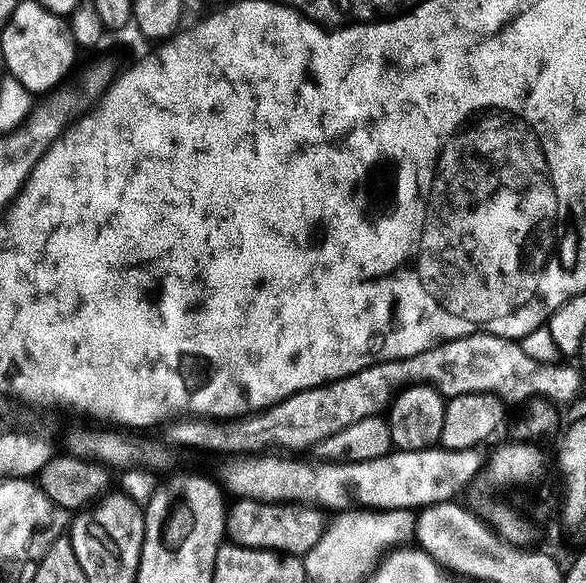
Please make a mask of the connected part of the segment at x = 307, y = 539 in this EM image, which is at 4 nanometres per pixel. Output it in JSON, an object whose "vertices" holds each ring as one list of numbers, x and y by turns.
{"vertices":[[238,498,226,510,226,536,229,543,245,548,267,548,270,552,301,558,322,538,322,532,328,523,327,517,322,515,324,512,321,507,303,502]]}

